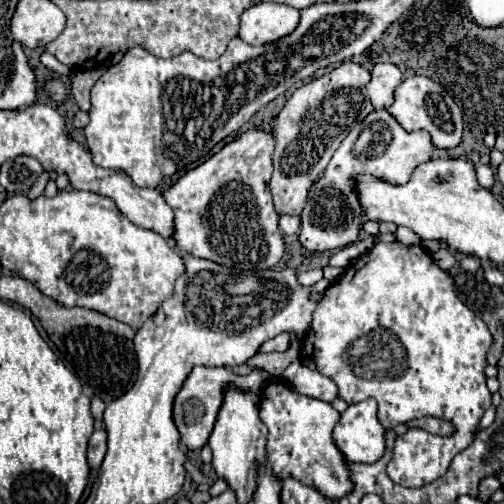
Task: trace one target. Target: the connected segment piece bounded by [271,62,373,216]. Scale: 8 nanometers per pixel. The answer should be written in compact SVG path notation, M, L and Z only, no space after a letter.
M343 62L333 72L297 88L293 96L285 102L271 130L275 138L271 194L279 216L301 214L313 180L323 174L333 152L349 134L351 126L361 118L369 116L369 112L373 110L371 100L367 96L369 76L371 74L367 68L355 62Z

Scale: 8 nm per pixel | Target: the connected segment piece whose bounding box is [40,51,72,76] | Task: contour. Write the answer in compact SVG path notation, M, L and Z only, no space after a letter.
M44 52L40 57L41 63L51 72L59 76L69 76L72 70L61 64L53 55Z

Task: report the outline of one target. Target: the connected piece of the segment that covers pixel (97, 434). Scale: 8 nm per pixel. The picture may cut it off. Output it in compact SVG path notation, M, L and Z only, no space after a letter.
M95 430L93 436L89 438L89 452L87 452L87 460L89 460L89 466L93 470L97 470L101 466L101 460L105 458L105 452L107 452L105 430Z

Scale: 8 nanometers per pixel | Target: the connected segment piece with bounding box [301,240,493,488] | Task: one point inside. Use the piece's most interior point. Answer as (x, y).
(393, 329)

